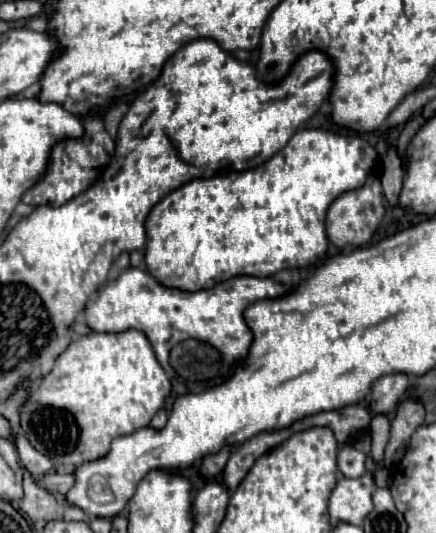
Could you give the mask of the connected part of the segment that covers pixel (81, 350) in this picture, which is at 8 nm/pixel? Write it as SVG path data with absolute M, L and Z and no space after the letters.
M125 330L119 334L91 332L75 338L67 350L57 358L53 370L31 390L29 400L21 408L21 428L29 442L45 454L51 462L61 466L81 466L107 454L111 440L127 436L139 428L149 426L151 418L165 406L171 394L171 382L159 366L147 336L139 330Z

